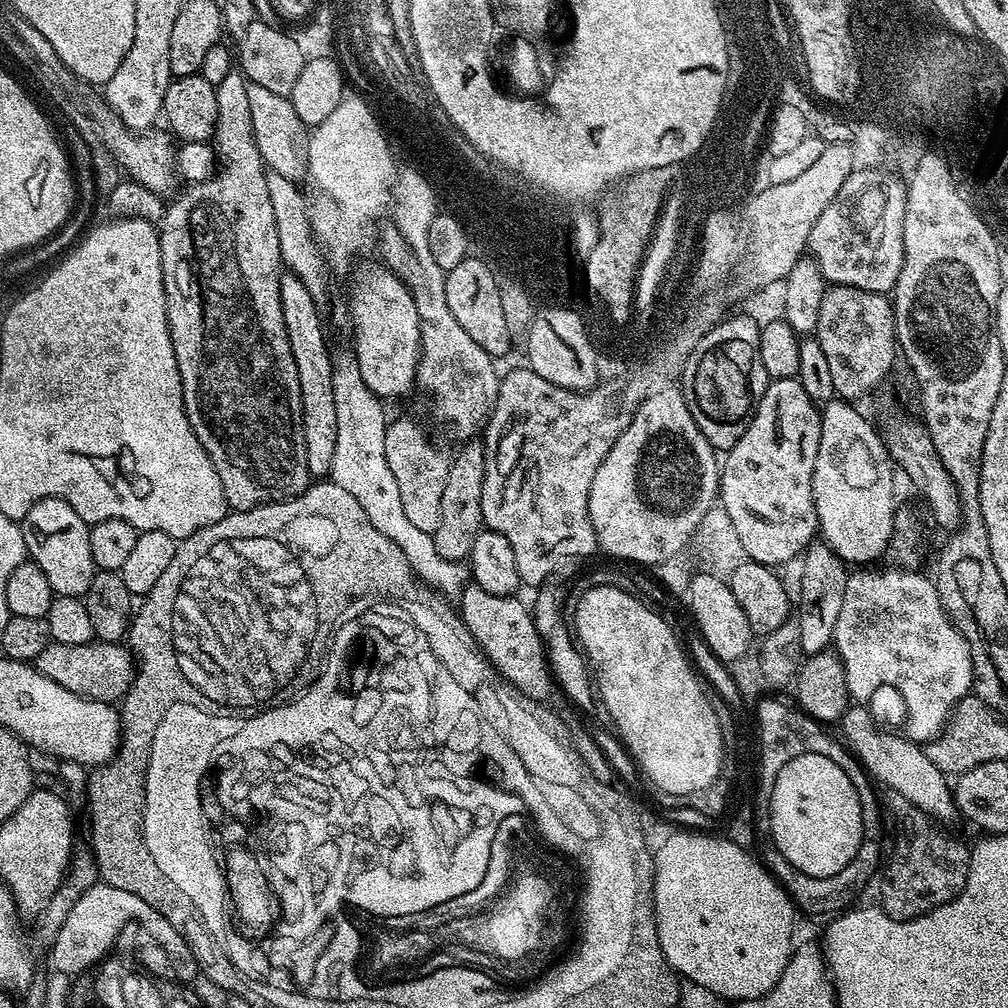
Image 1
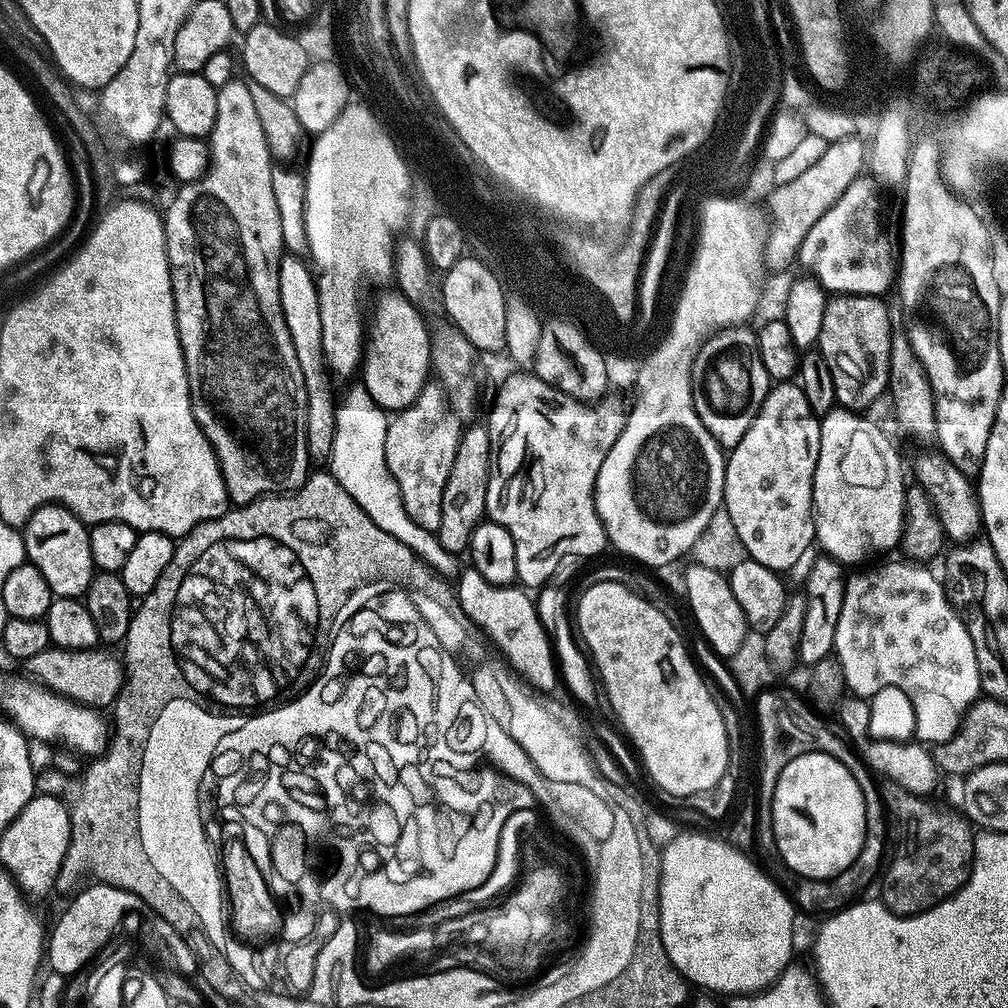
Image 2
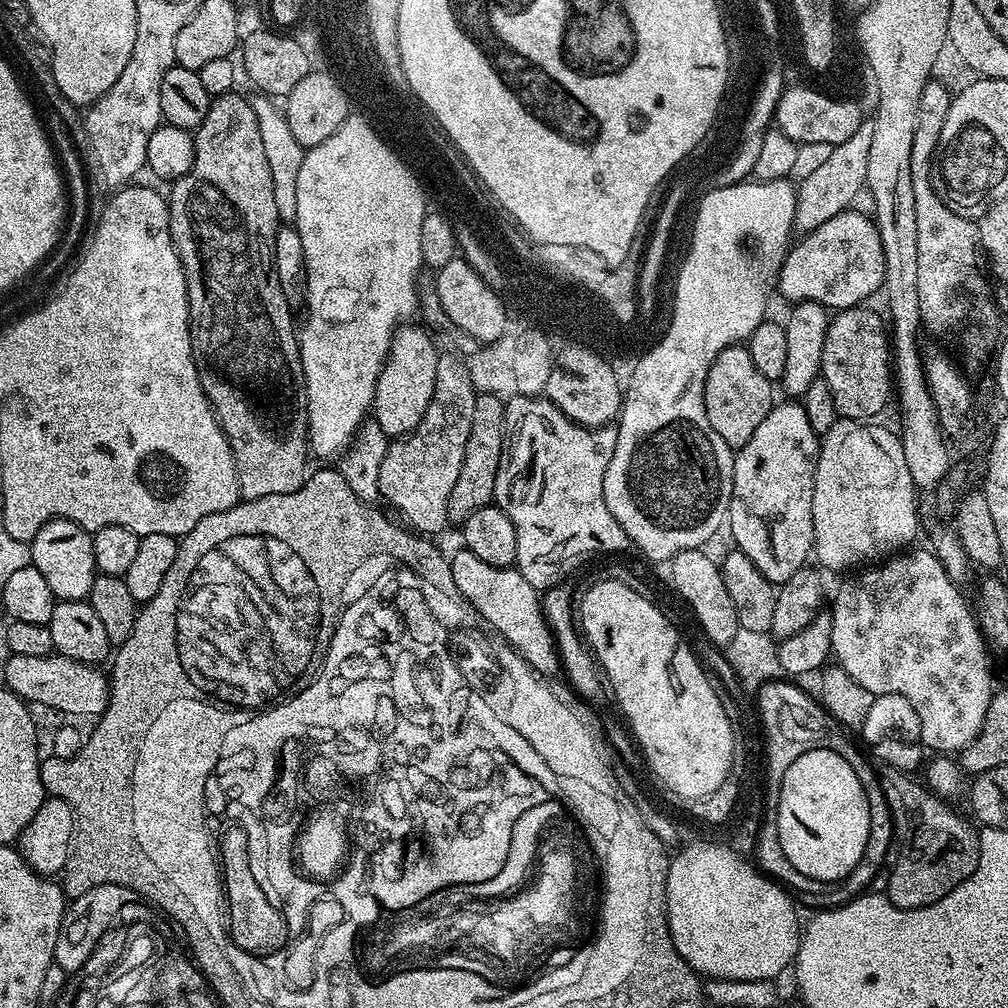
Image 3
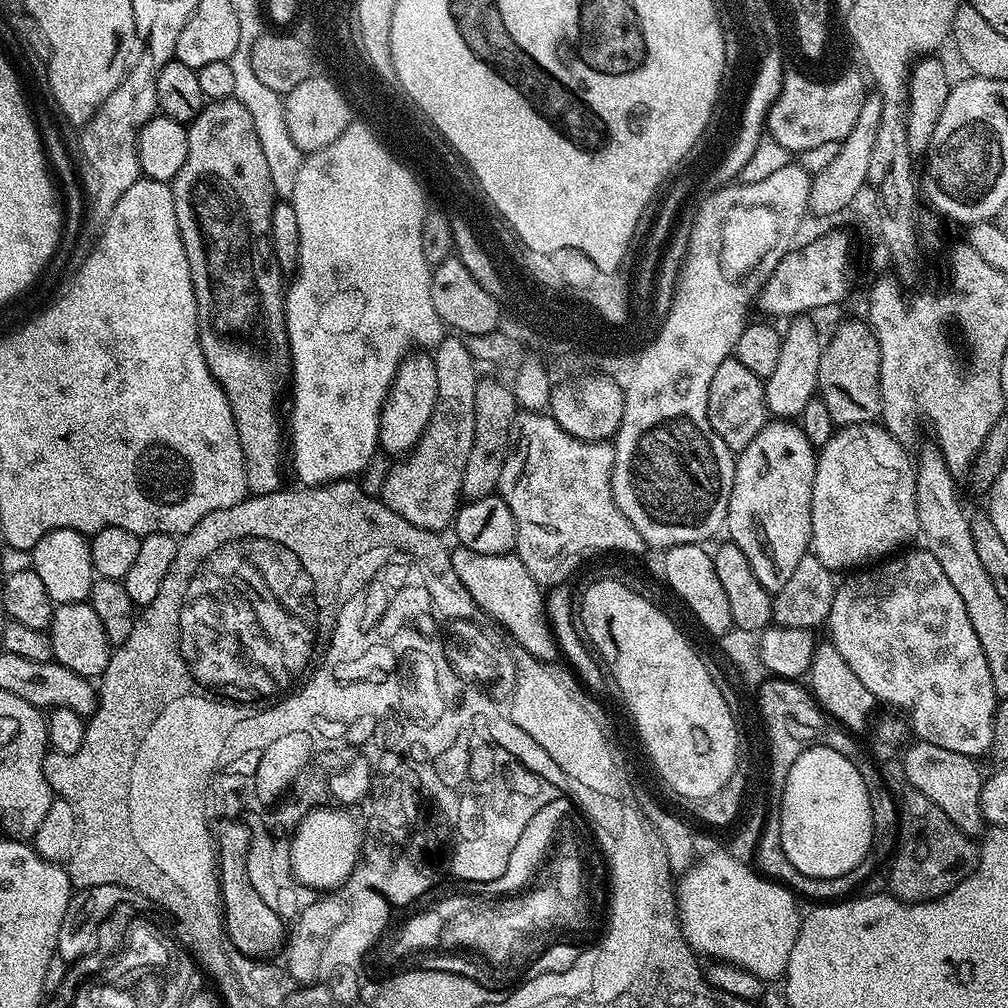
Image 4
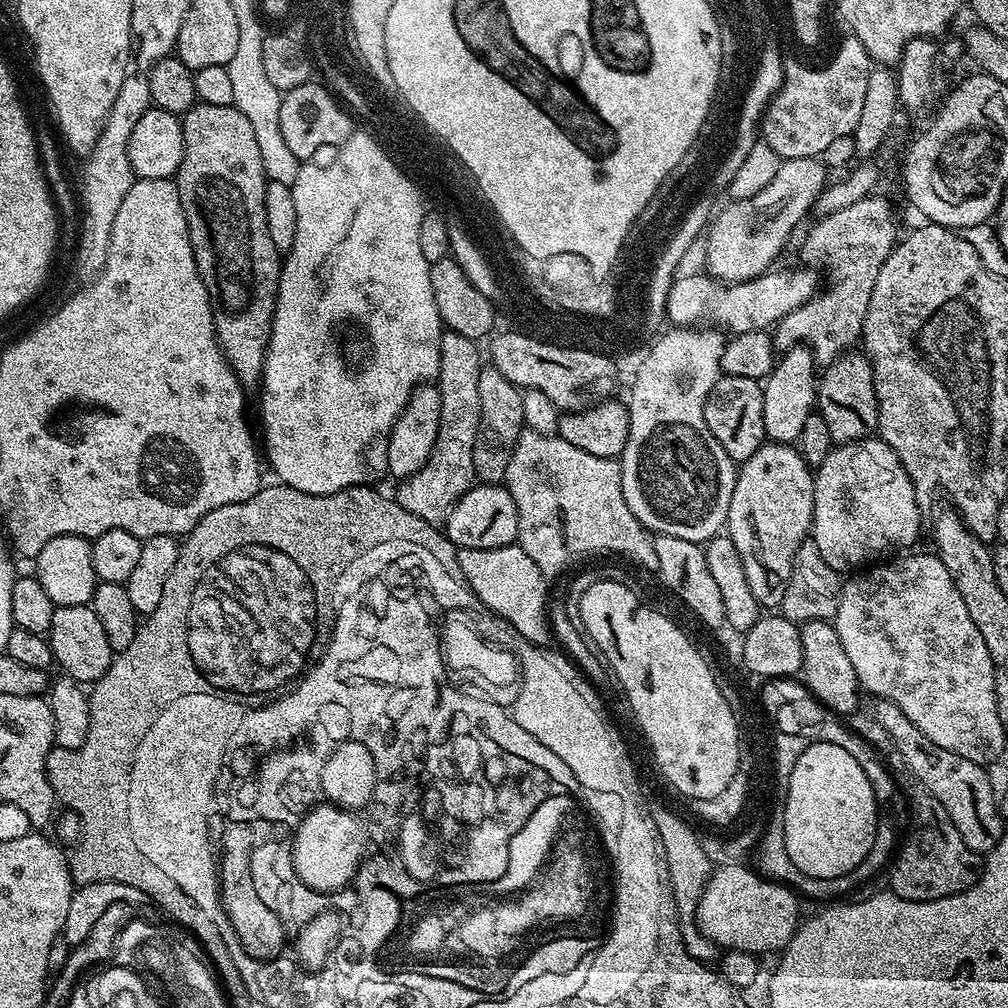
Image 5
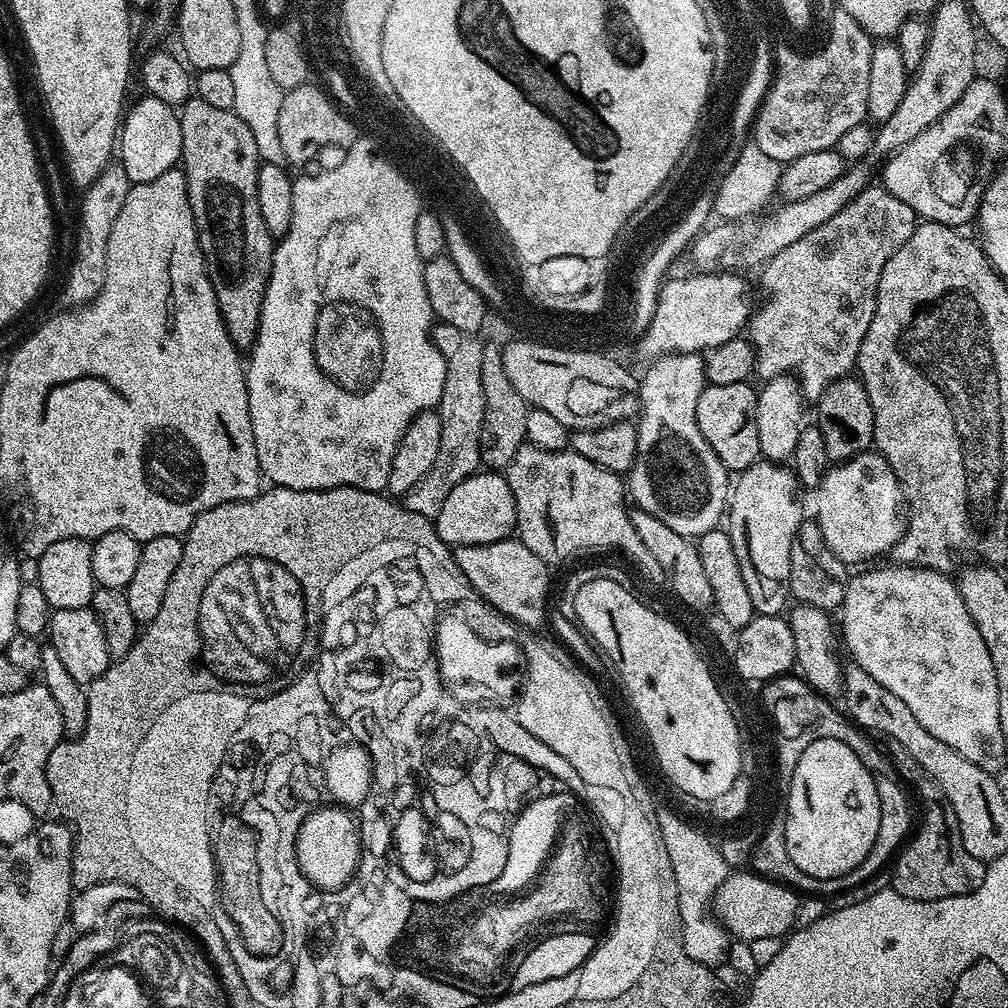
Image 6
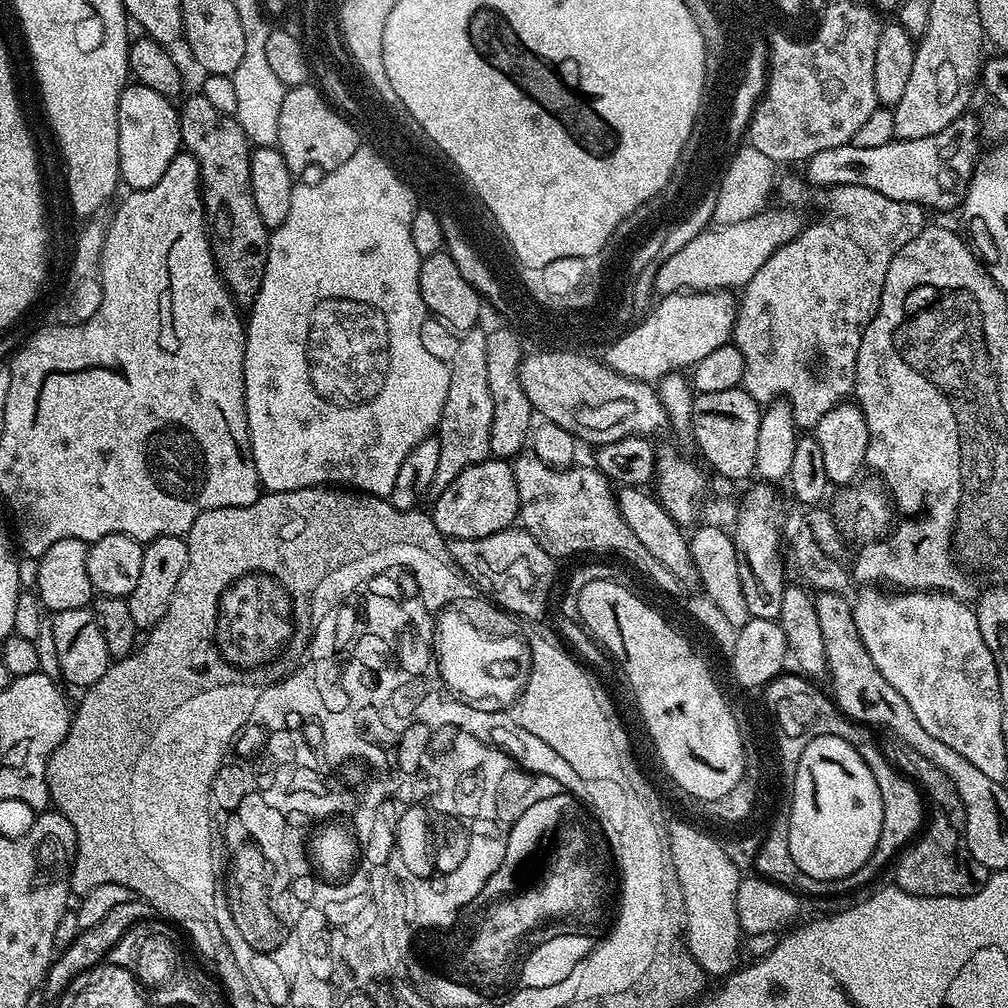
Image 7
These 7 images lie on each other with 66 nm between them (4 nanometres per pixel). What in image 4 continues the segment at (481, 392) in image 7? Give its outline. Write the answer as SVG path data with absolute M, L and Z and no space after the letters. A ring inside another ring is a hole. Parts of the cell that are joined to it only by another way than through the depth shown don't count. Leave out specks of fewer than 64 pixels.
M445 338L440 341L440 344L434 349L432 361L434 362L434 370L438 374L438 402L434 406L434 414L430 418L430 422L426 426L426 430L422 438L413 446L412 451L407 456L403 457L393 468L387 469L384 483L382 485L382 499L386 506L390 506L390 510L394 510L394 514L402 514L402 518L406 518L406 522L414 522L414 526L422 526L422 530L430 530L431 532L440 534L445 530L443 528L451 529L456 519L458 509L462 504L462 493L460 487L462 486L462 474L466 470L466 458L470 458L470 446L474 446L474 390L476 389L476 382L478 373L476 373L476 360L472 357L472 352L463 344L465 341L451 340Z

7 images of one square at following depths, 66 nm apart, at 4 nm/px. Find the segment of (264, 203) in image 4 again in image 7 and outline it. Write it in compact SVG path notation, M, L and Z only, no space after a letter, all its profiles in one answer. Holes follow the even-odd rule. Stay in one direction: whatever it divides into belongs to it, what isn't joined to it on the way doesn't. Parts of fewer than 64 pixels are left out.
M202 94L192 96L183 105L179 105L180 143L183 151L189 152L198 162L200 171L200 197L204 199L204 222L208 226L208 241L224 279L224 285L232 291L232 298L237 305L251 305L252 299L262 286L262 278L266 270L266 254L268 253L268 237L270 229L262 222L258 214L258 206L254 206L254 194L250 190L250 158L253 145L248 143L242 126L235 116L222 114L222 110L214 110L210 102Z

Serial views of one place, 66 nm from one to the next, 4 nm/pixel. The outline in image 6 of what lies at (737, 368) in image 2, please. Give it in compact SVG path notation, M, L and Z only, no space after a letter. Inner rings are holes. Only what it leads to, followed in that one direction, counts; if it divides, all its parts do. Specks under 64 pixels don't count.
M733 382L731 386L708 384L698 398L698 410L696 411L698 430L702 430L702 438L706 438L706 442L710 442L710 446L714 450L714 454L718 454L722 466L732 474L746 471L751 464L761 459L760 447L758 446L758 422L756 421L757 389L751 388L752 386L748 382Z

